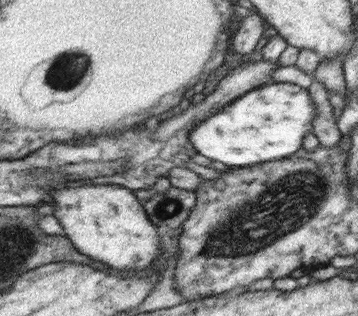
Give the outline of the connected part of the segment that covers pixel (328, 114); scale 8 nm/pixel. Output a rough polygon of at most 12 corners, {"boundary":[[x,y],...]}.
{"boundary":[[313,80],[307,90],[315,105],[312,133],[329,149],[341,135],[326,89]]}

